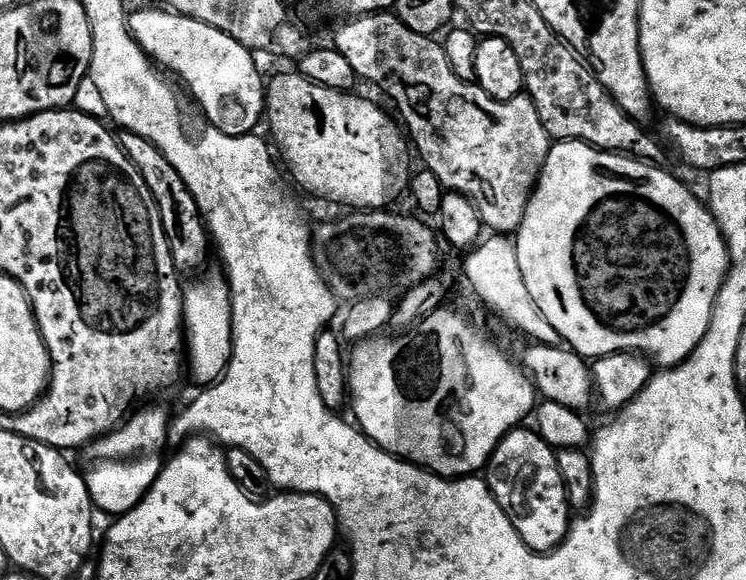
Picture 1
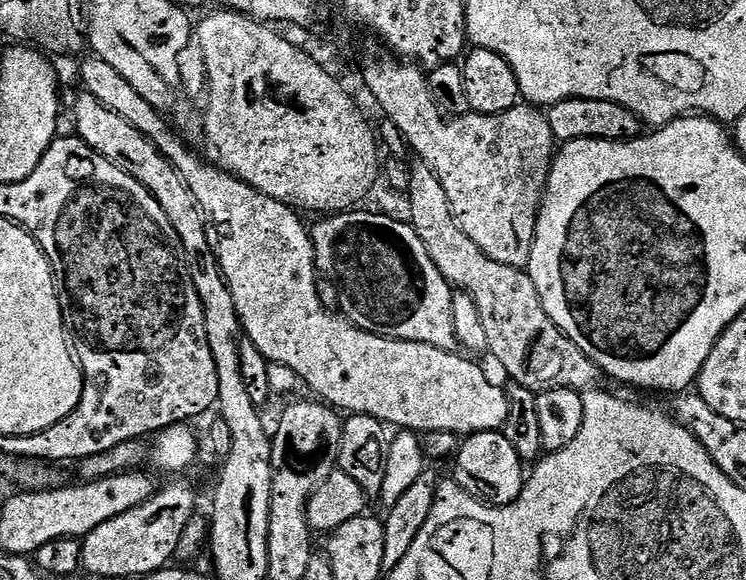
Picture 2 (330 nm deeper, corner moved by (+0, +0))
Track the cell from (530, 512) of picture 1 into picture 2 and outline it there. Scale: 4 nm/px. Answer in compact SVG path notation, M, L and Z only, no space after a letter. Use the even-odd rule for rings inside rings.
M503 431L473 432L459 445L454 456L455 460L454 479L456 483L477 500L483 500L485 504L499 506L512 504L522 494L526 479L526 465L518 458L514 446L510 446L510 442L506 442Z

